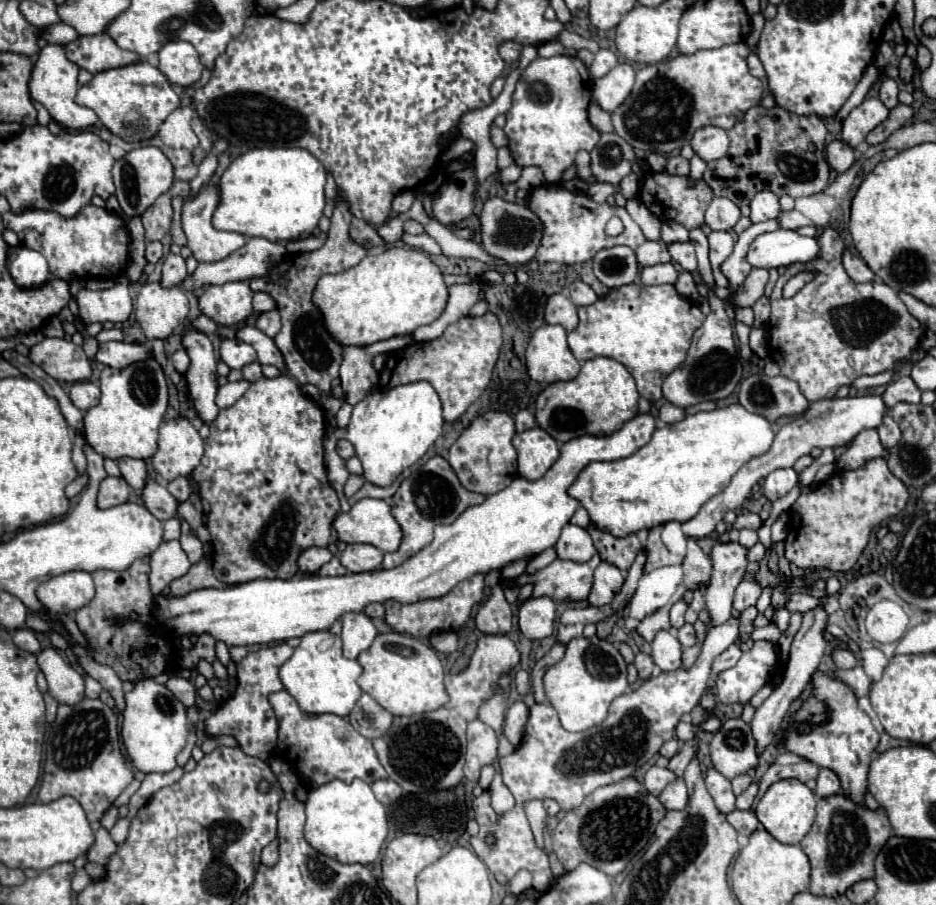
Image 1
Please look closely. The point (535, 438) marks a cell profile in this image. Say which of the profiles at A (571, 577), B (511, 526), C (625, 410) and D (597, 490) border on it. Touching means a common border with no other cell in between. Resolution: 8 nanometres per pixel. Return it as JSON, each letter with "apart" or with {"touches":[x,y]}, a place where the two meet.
{"A":"apart","B":{"touches":[546,470]},"C":{"touches":[549,434]},"D":"apart"}

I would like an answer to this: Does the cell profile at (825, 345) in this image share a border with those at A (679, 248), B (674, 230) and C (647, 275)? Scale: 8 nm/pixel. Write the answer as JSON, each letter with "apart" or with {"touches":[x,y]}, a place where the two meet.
{"A":"apart","B":"apart","C":"apart"}

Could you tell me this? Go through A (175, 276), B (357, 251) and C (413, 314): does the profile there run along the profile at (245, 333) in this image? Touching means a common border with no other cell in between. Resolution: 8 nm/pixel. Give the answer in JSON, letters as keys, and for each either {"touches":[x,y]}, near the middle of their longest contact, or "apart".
{"A":"apart","B":{"touches":[281,353]},"C":"apart"}

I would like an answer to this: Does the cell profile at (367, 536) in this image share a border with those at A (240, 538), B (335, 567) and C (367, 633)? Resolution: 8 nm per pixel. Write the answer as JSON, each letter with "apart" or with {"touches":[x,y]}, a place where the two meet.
{"A":{"touches":[334,518]},"B":"apart","C":"apart"}

